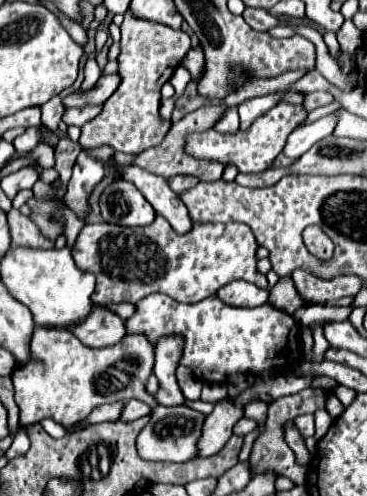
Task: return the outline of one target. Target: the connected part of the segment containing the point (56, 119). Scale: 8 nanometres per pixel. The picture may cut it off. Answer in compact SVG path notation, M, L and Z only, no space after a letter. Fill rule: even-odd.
M52 97L52 101L44 103L44 107L40 107L40 109L42 109L42 123L44 123L48 129L56 131L56 129L58 129L58 123L60 123L60 117L62 117L62 113L64 113L62 99L60 99L60 97Z

